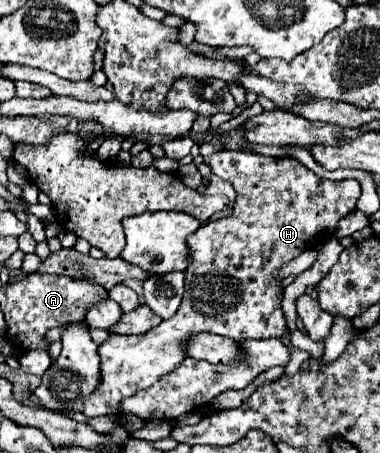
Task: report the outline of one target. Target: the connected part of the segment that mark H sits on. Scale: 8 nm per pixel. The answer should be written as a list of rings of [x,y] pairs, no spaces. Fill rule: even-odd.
[[[224,149],[204,157],[204,163],[212,169],[212,173],[232,183],[232,187],[236,189],[238,195],[234,209],[224,219],[208,221],[204,225],[204,233],[200,225],[198,231],[186,239],[188,269],[184,279],[184,301],[178,307],[176,315],[142,335],[110,335],[98,347],[102,385],[98,385],[98,389],[90,393],[90,397],[86,397],[86,405],[82,409],[86,417],[114,413],[122,399],[134,395],[140,389],[148,389],[164,373],[170,373],[186,357],[182,347],[184,341],[194,333],[208,331],[222,337],[230,337],[234,341],[282,337],[284,333],[288,333],[288,325],[280,309],[282,285],[272,281],[276,269],[280,269],[288,261],[288,257],[298,257],[302,251],[314,249],[324,237],[332,237],[338,227],[338,221],[356,209],[356,201],[360,197],[360,183],[356,179],[320,179],[292,157],[266,157]]]

